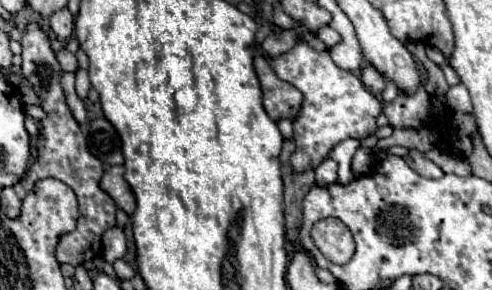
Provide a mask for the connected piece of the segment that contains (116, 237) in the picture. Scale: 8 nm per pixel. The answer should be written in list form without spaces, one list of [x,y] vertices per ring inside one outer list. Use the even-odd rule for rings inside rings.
[[[113,227],[107,230],[102,237],[103,256],[107,262],[115,262],[126,252],[126,237],[123,229]]]

